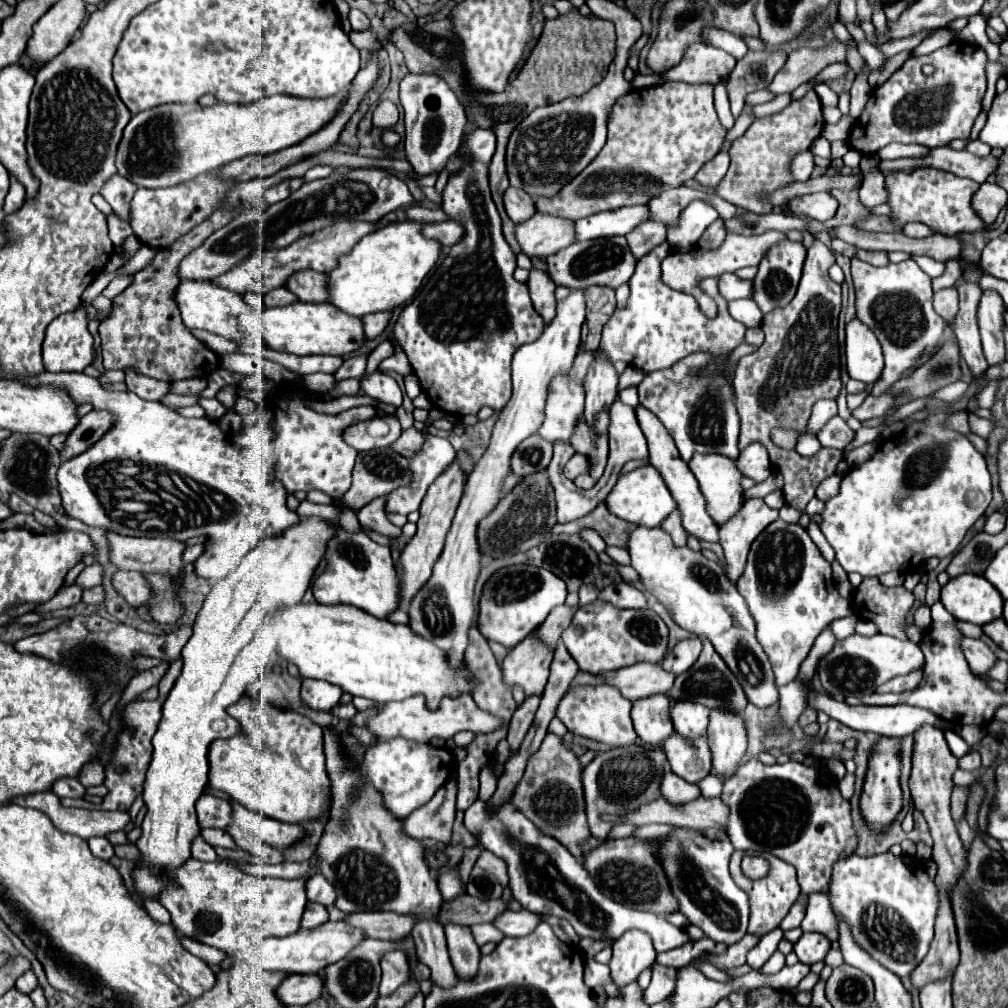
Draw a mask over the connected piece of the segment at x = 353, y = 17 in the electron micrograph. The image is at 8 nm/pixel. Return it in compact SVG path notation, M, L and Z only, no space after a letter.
M352 8L352 10L350 10L348 20L350 20L350 24L352 24L352 30L356 30L356 32L370 30L370 20L366 18L366 14L364 14L364 12L360 12L360 10L356 10L356 8Z

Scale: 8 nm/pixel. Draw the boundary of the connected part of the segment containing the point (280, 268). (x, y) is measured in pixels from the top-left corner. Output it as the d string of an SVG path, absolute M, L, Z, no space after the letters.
M334 222L332 226L318 230L316 234L308 234L304 238L298 238L296 242L292 242L286 248L272 248L272 250L262 250L260 254L260 292L258 294L266 294L274 288L280 288L286 284L286 280L298 272L298 270L316 270L316 272L332 272L338 264L338 258L348 254L362 236L370 234L376 230L376 222Z

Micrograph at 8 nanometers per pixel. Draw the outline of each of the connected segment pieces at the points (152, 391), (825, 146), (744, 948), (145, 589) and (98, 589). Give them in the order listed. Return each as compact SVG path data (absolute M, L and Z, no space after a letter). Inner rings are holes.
M126 372L126 386L130 392L138 394L144 400L160 400L170 394L170 382L160 382L152 378L144 378L136 372Z
M820 136L820 138L812 144L812 154L814 154L814 156L822 156L822 158L830 158L830 142Z
M746 934L740 942L736 942L734 946L730 946L726 950L726 954L710 954L710 952L704 952L700 958L708 960L710 964L718 966L720 970L734 968L734 966L742 966L742 964L746 964L746 954L750 952L750 948L756 946L758 942L760 942L760 936Z
M118 570L112 582L114 582L114 588L116 588L134 608L146 606L146 604L152 600L152 596L154 596L154 592L152 592L152 588L150 588L150 582L148 582L142 574Z
M94 586L94 588L86 588L82 594L82 602L84 604L102 604L106 598L106 592L102 586Z

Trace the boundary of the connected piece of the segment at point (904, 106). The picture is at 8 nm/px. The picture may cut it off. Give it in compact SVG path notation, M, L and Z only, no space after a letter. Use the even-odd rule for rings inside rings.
M954 40L928 56L912 56L872 92L850 134L850 146L862 154L876 154L890 142L936 148L956 138L968 140L986 92L986 64L986 52L962 40ZM924 64L934 64L934 76L922 74Z

